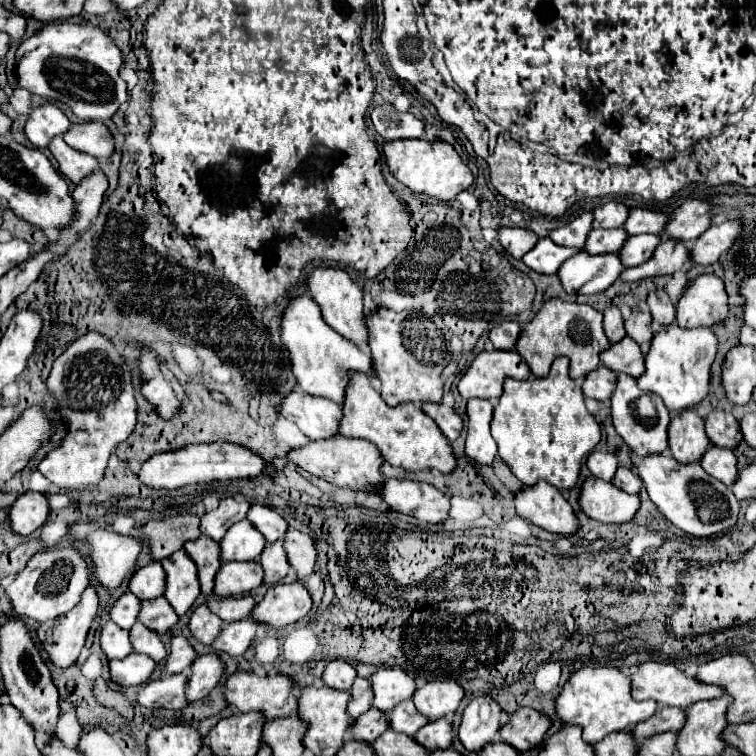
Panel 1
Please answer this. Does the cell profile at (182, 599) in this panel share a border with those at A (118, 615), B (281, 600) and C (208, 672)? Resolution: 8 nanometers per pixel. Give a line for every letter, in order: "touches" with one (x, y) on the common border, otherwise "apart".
A: apart
B: apart
C: apart

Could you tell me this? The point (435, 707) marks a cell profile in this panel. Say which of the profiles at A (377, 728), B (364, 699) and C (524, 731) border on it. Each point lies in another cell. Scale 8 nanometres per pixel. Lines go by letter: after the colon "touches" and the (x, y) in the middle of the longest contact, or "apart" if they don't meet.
A: apart
B: apart
C: apart

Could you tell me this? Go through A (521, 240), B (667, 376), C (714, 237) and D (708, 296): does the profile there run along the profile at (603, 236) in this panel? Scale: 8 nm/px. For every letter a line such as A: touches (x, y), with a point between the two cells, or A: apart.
A: apart
B: apart
C: apart
D: apart

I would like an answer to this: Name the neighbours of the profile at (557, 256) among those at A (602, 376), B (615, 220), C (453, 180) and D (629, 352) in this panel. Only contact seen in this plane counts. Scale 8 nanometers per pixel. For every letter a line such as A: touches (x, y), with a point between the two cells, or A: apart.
A: apart
B: apart
C: apart
D: apart

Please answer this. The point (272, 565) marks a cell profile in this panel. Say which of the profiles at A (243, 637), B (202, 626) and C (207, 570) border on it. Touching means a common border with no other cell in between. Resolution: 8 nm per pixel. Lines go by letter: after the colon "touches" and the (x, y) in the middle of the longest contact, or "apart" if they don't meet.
A: apart
B: apart
C: apart

